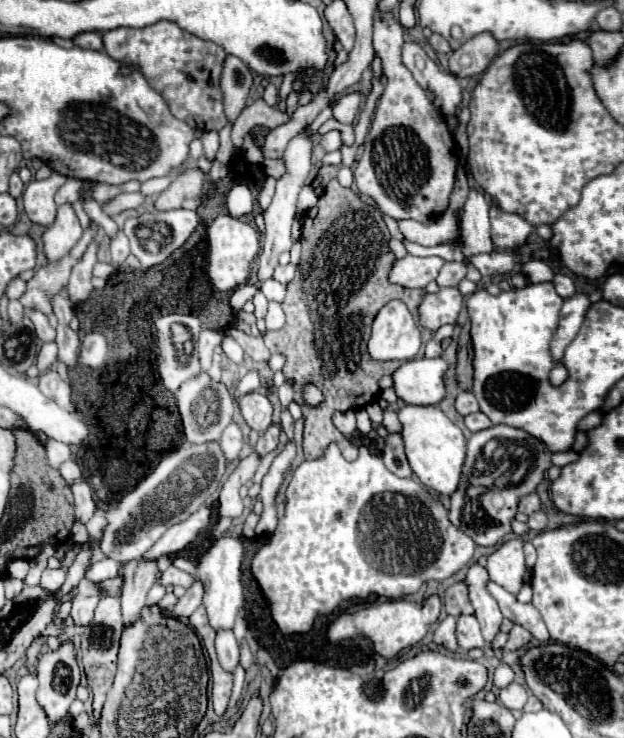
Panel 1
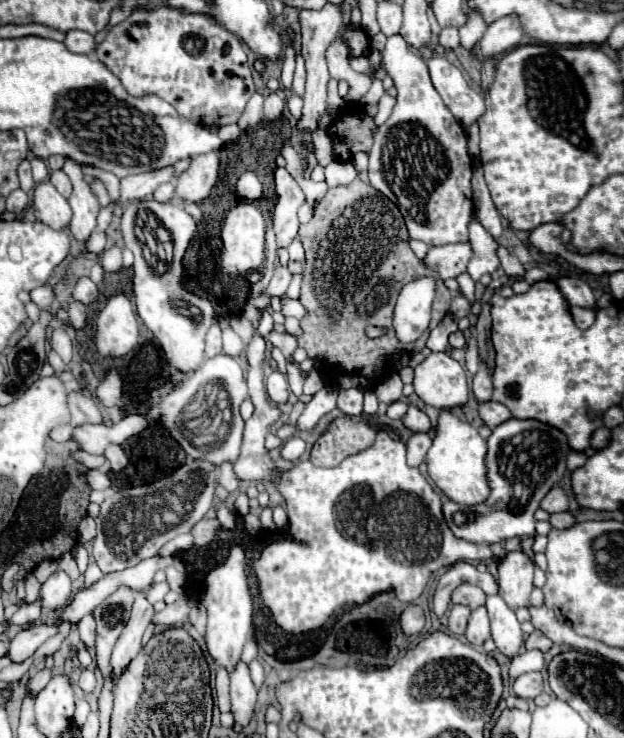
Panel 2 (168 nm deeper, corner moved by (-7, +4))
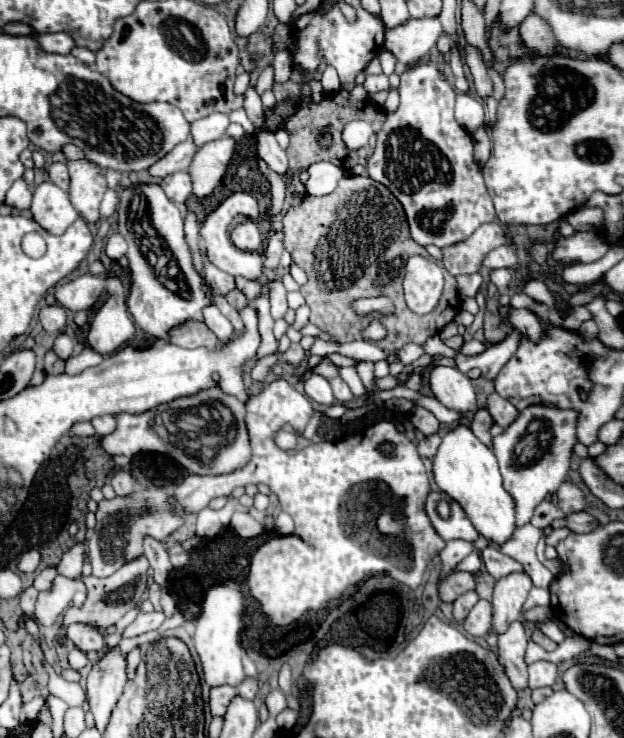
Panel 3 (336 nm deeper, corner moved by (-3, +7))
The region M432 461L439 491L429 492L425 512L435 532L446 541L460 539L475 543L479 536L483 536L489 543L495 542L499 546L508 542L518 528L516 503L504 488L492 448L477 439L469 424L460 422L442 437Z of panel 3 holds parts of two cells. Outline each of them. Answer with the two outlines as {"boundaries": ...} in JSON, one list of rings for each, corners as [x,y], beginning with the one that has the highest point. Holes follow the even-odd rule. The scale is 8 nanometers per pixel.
{"boundaries":[[[[460,422],[442,437],[432,461],[433,476],[439,490],[446,492],[463,508],[477,533],[487,538],[489,543],[495,542],[499,546],[508,542],[518,528],[516,503],[504,488],[498,460],[492,448],[477,439],[469,424]]],[[[429,492],[425,502],[425,512],[433,529],[443,540],[467,540],[475,543],[479,538],[477,529],[460,505],[446,492]]]]}

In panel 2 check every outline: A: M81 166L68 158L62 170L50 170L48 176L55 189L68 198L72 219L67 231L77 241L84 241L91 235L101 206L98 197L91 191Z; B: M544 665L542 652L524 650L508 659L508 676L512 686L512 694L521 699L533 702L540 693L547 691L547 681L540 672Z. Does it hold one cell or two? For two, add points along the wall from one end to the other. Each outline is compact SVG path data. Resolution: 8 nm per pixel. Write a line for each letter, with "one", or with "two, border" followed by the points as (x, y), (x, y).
A: two, border (62, 169), (72, 184), (72, 190), (68, 198)
B: two, border (539, 672), (525, 672), (511, 683)

